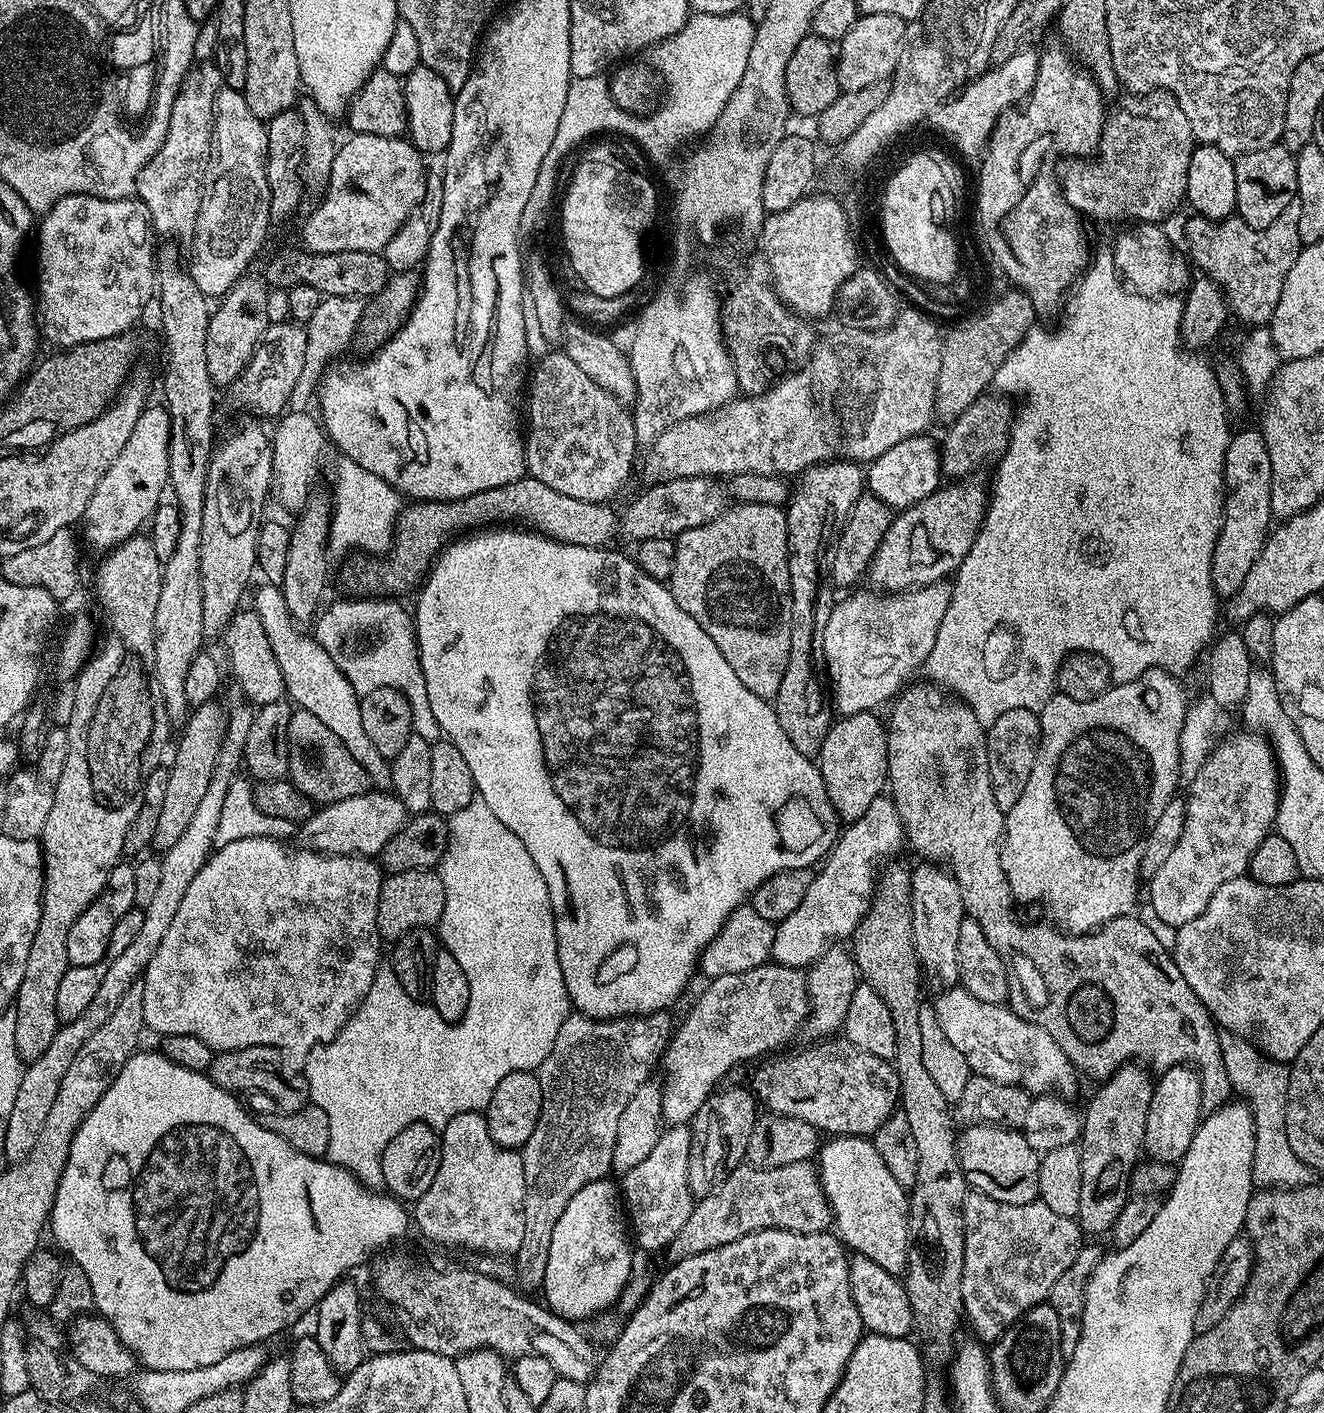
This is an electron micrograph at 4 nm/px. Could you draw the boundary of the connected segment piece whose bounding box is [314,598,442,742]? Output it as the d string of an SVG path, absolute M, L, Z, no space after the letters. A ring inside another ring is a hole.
M352 598L356 600L336 600L325 607L315 617L314 635L316 641L334 658L336 665L346 674L350 686L361 697L372 690L393 688L398 690L410 702L412 711L412 731L429 742L441 739L438 718L430 707L430 698L426 694L426 678L420 665L420 651L416 645L414 620L399 604L396 598ZM372 634L372 641L365 648L359 648L359 636Z

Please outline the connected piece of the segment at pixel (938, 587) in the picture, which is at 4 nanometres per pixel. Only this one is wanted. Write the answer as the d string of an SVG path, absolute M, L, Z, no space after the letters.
M941 582L925 584L922 588L895 594L877 594L875 591L855 592L848 594L853 596L846 597L841 604L839 601L833 607L826 622L826 630L822 634L823 667L828 668L827 683L830 685L830 696L834 701L835 711L841 717L853 716L859 712L871 712L879 709L879 704L887 705L913 679L911 676L915 674L916 668L918 672L928 659L930 650L934 650L934 638L938 638L938 626L942 618L946 618L946 606L950 606L952 586L951 583Z

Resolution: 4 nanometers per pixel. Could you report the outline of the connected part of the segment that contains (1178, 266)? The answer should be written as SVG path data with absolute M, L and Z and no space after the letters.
M1136 222L1118 235L1112 250L1113 264L1121 279L1142 296L1171 296L1183 293L1191 283L1189 263L1176 252L1160 224Z

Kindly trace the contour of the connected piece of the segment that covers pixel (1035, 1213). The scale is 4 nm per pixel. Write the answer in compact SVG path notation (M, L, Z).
M972 1190L964 1200L964 1261L962 1262L962 1302L964 1316L972 1323L975 1339L995 1342L1000 1335L1023 1318L1035 1304L1045 1303L1052 1293L1054 1282L1066 1274L1066 1270L1078 1258L1082 1247L1080 1225L1071 1216L1054 1214L1050 1206L1023 1204L1010 1206L1006 1202L994 1202L986 1194Z

